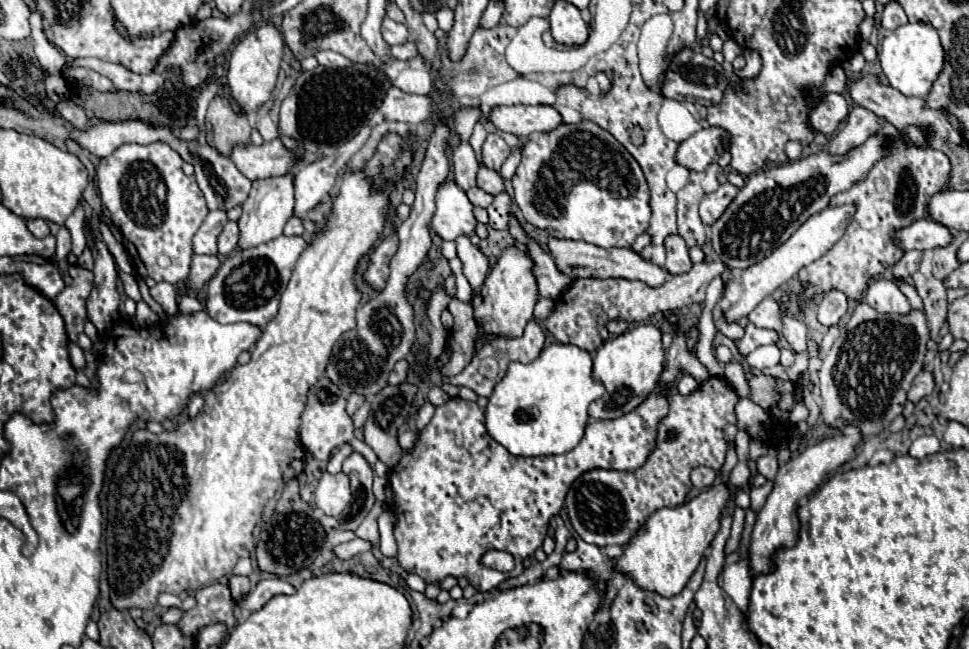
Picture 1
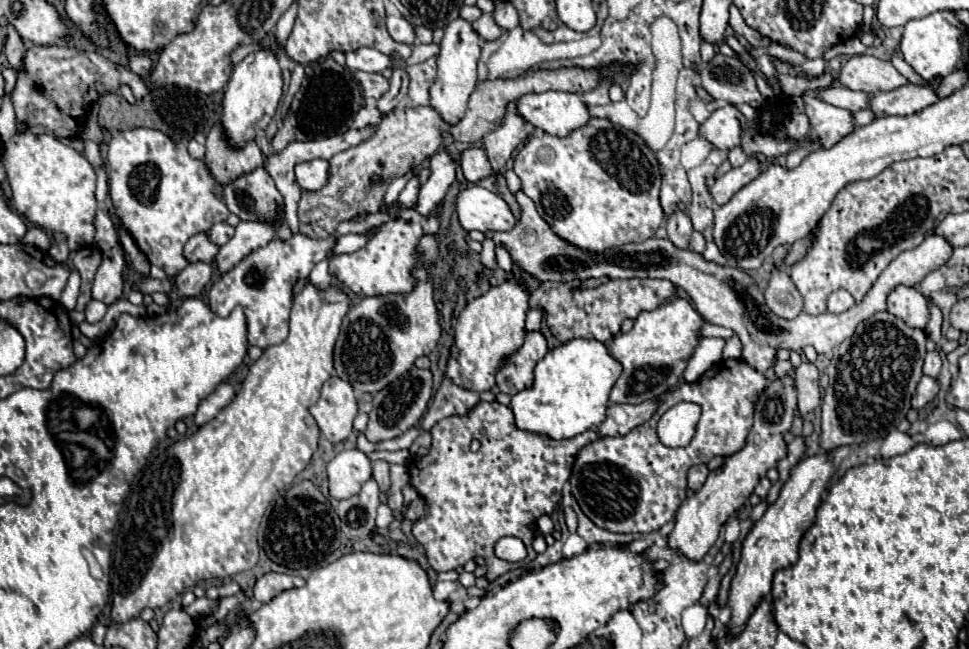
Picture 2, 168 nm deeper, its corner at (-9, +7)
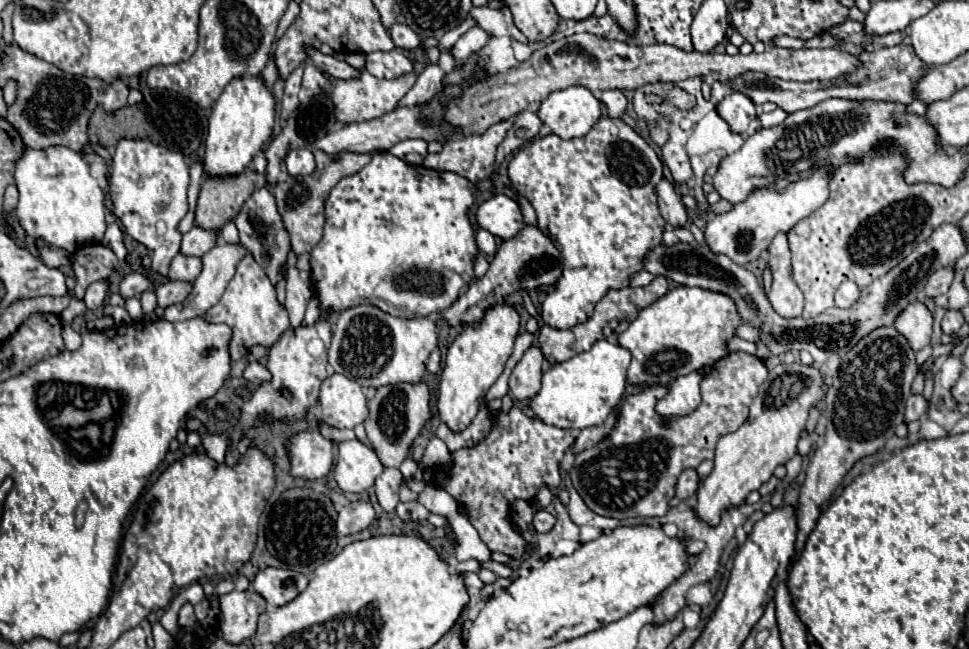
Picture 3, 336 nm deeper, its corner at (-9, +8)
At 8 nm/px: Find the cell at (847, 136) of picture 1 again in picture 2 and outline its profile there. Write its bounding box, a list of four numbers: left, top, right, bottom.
[871,77,941,117]

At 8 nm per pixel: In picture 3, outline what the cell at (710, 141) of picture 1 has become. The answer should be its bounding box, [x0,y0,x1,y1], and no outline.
[717,92,757,134]

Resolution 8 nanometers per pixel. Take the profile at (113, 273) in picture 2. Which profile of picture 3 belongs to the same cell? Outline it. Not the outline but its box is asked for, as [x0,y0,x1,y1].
[83,280,109,310]

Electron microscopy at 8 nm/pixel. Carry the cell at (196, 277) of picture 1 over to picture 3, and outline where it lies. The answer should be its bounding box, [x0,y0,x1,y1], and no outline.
[155,282,191,308]

